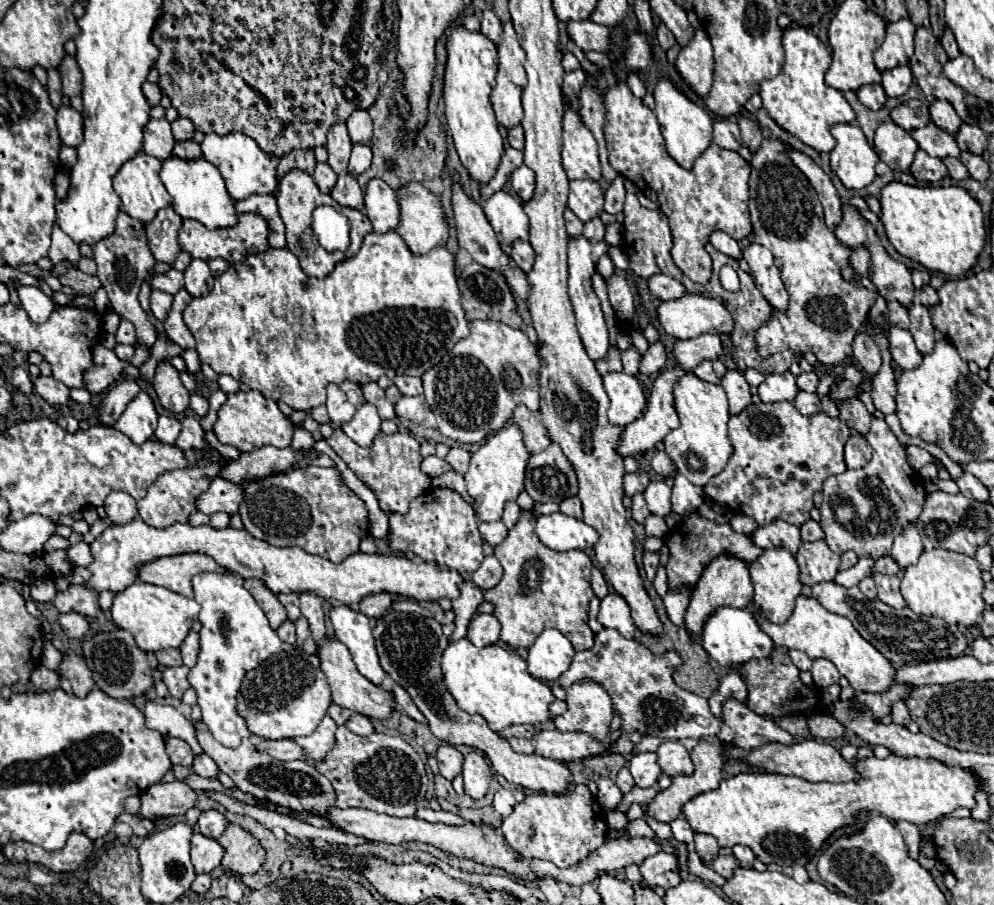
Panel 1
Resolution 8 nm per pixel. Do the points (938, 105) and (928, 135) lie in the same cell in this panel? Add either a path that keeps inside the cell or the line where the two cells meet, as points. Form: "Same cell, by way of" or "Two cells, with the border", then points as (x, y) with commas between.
Two cells, with the border (932, 121), (937, 126), (939, 126), (941, 130), (944, 130), (945, 132), (949, 132), (949, 134), (954, 135)

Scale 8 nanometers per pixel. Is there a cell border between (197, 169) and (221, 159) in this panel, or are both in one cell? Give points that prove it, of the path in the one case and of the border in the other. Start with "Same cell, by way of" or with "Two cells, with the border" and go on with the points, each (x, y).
Two cells, with the border (203, 157), (221, 172), (228, 195), (231, 195), (232, 199), (236, 201)

